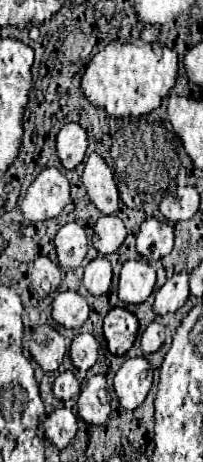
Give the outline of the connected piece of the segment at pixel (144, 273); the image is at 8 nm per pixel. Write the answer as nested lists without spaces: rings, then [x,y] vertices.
[[[131,260],[123,264],[119,274],[119,300],[125,304],[145,302],[155,288],[155,270],[145,260]]]

